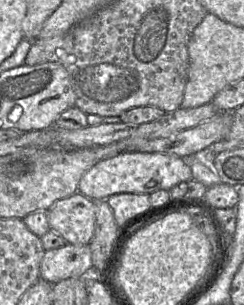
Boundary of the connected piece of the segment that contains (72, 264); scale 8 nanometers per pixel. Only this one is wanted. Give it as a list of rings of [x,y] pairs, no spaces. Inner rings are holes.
[[[67,244],[45,251],[40,263],[39,279],[50,284],[68,278],[84,278],[93,273],[89,245]]]

